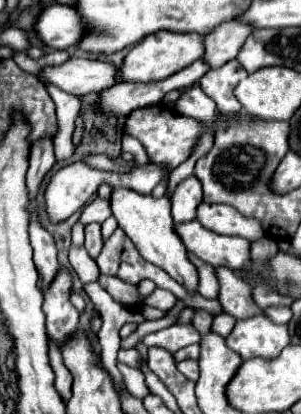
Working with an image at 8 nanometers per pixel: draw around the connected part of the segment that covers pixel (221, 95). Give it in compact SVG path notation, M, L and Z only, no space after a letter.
M233 59L223 67L205 73L205 77L199 79L199 85L217 103L217 109L221 113L237 113L241 111L241 105L235 99L233 89L243 77L247 77L247 71L239 65L239 61Z

